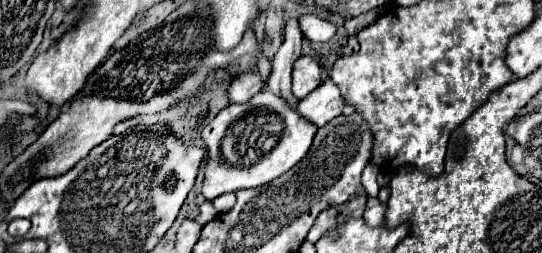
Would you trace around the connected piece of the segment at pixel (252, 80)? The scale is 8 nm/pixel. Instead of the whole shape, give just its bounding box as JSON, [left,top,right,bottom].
[228,71,262,103]

